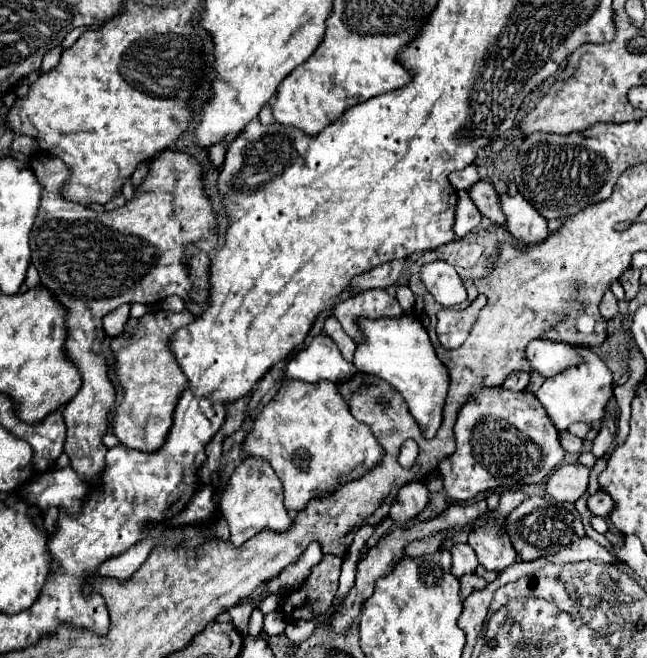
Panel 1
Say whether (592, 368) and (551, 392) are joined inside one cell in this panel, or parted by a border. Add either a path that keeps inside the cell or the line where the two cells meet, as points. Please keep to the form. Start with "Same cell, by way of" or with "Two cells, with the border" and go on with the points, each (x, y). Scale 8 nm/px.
Same cell, by way of (590, 382)

